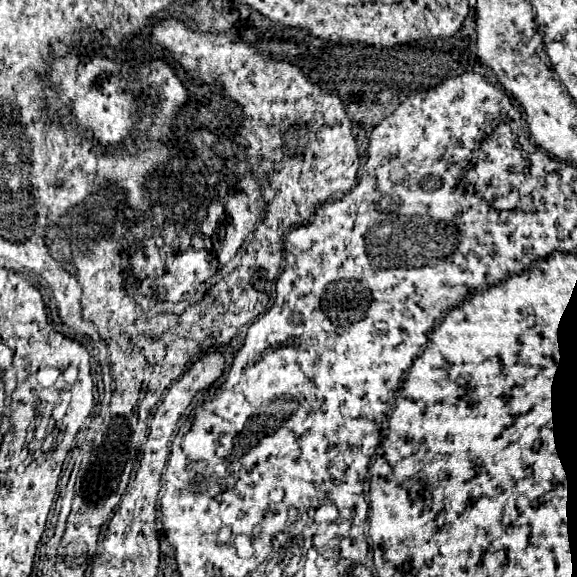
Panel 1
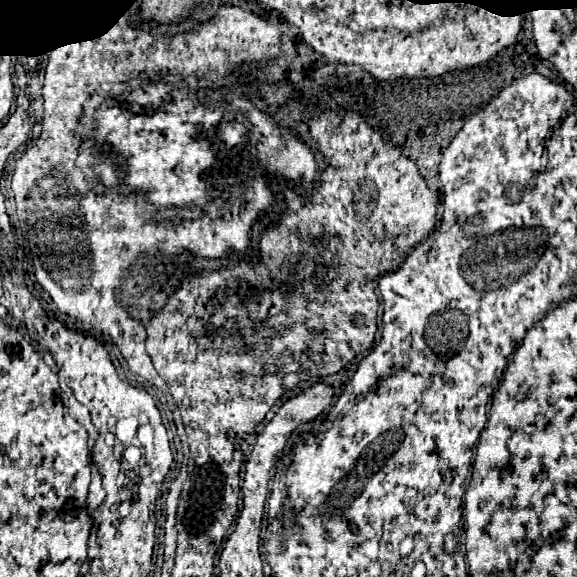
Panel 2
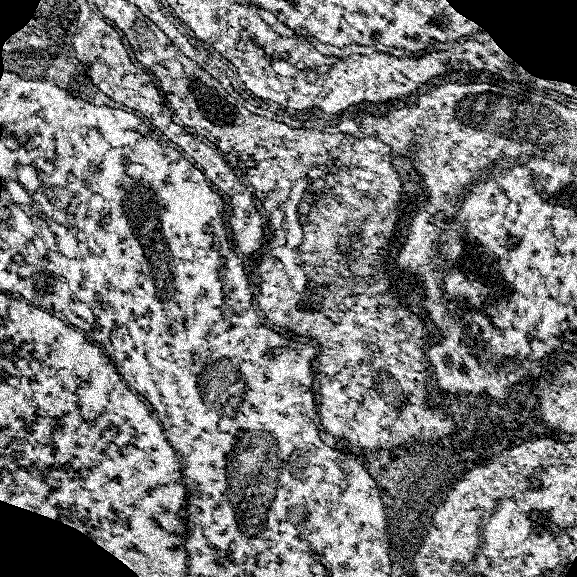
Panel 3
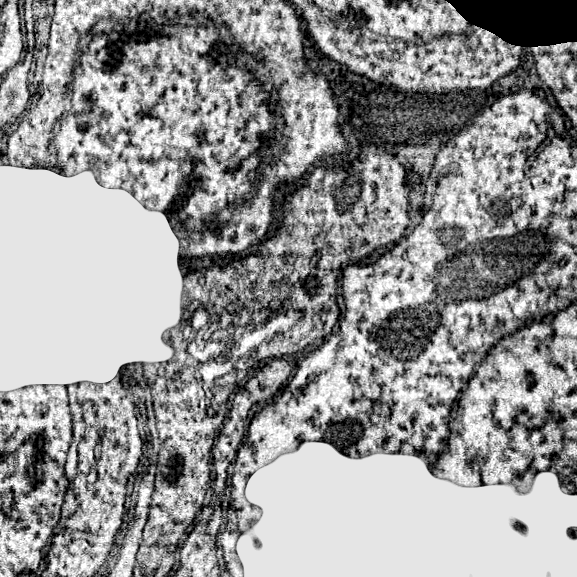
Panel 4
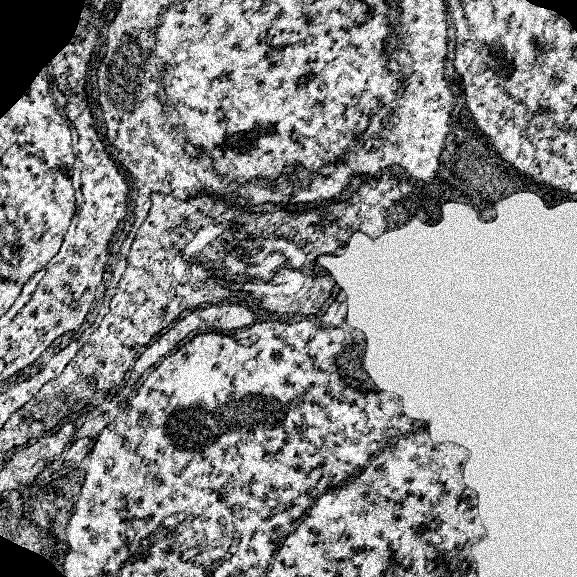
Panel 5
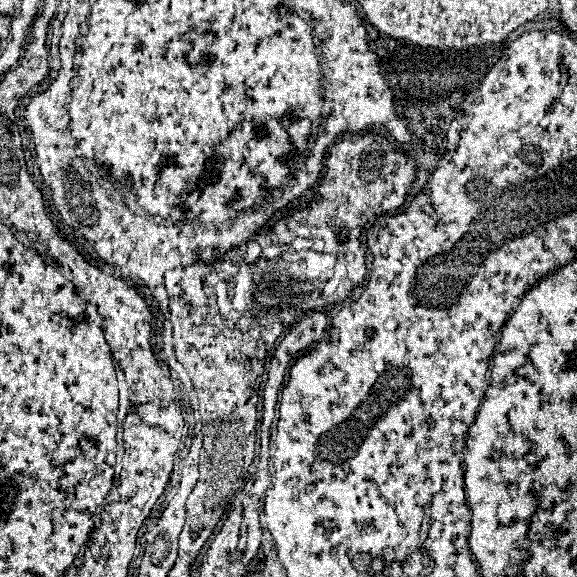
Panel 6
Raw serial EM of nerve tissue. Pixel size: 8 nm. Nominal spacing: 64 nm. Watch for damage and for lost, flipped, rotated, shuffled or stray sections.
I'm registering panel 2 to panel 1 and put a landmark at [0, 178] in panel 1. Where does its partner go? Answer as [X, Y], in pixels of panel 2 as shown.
[54, 229]

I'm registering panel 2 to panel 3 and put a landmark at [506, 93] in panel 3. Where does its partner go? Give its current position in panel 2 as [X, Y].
[37, 255]

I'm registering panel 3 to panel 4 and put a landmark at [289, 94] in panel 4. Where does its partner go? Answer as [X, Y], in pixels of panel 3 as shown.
[499, 397]

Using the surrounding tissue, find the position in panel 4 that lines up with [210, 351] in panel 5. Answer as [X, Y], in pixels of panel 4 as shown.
[275, 416]

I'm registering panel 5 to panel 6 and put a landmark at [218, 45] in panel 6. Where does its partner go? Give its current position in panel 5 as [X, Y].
[324, 38]

